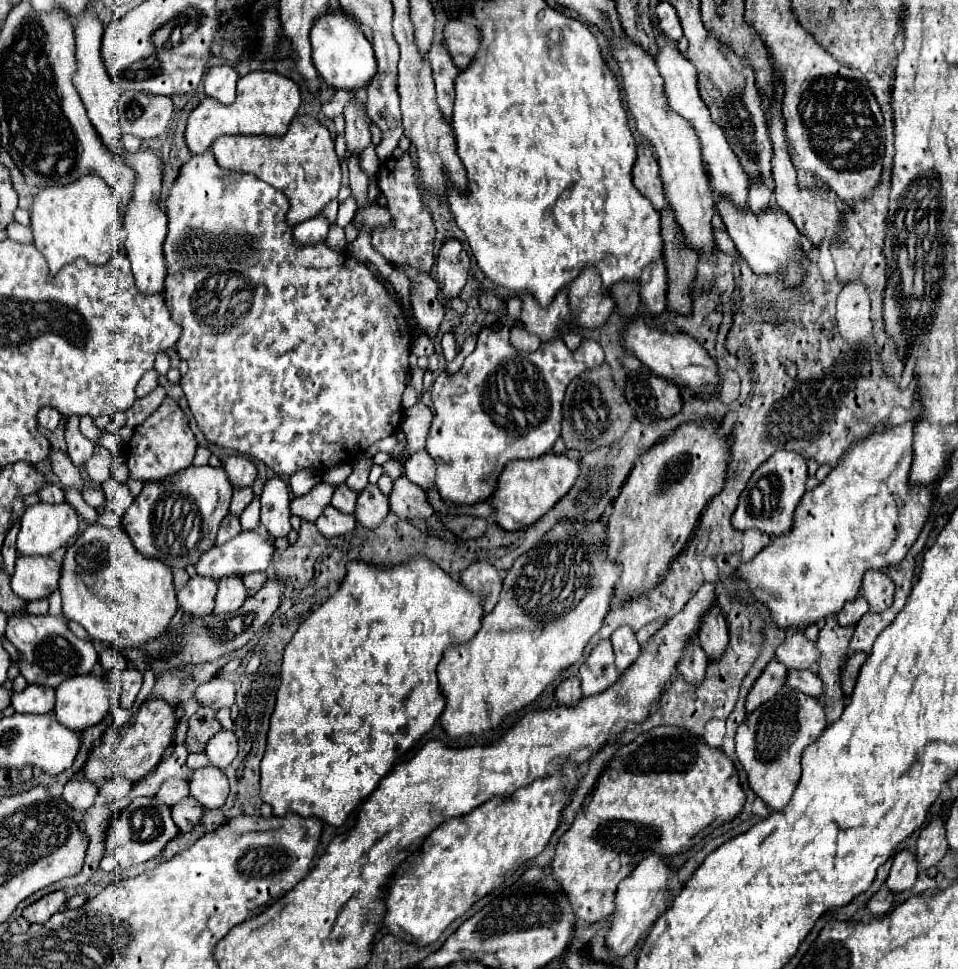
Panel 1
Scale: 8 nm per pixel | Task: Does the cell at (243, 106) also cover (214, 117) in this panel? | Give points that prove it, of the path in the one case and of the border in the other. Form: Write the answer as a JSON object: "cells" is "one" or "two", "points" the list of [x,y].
{"cells":"one","points":[[232,118]]}

